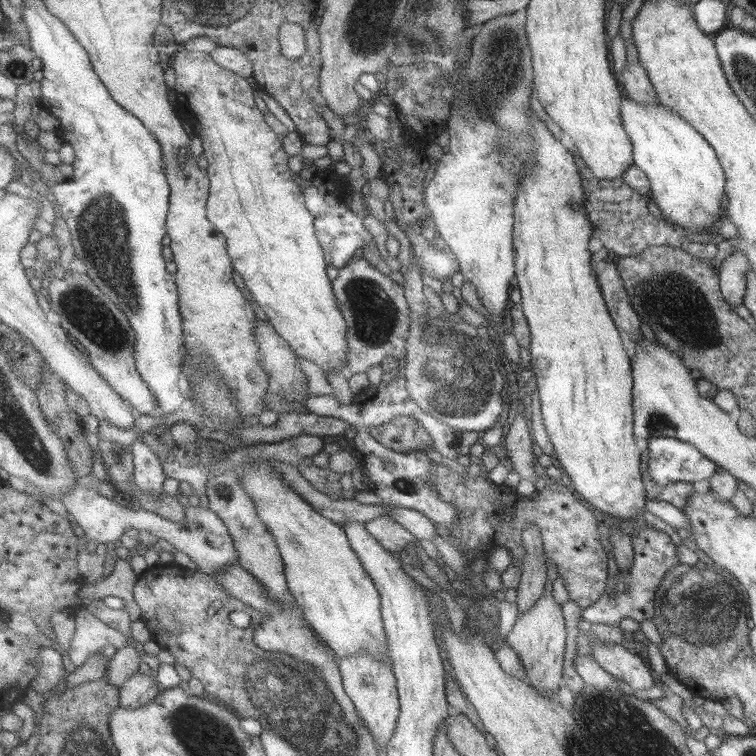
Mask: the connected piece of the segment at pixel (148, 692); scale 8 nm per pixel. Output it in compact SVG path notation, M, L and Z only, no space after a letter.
M139 671L135 676L132 676L122 684L120 687L121 707L139 709L145 706L145 704L149 704L149 702L155 700L155 697L159 694L159 686L155 684L155 680L153 680L153 676L151 675L152 673L153 671L149 671L149 673L143 675L143 673Z

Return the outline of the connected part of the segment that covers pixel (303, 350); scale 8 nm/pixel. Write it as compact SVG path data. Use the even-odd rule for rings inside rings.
M180 50L176 53L172 68L175 70L176 85L173 89L177 95L177 108L179 114L185 120L187 120L194 131L194 134L203 142L203 152L207 156L209 167L207 168L210 176L210 197L208 200L208 217L211 222L214 222L214 226L219 232L225 235L227 238L227 250L230 254L234 270L242 276L246 288L254 297L256 303L262 308L266 314L268 320L272 325L282 334L283 338L287 339L292 349L301 358L306 358L309 362L316 364L326 375L327 372L344 372L347 370L347 351L348 351L348 326L343 312L339 309L339 300L335 295L334 281L327 276L327 260L325 252L322 248L322 244L318 240L318 235L315 227L315 215L307 208L306 196L304 194L304 186L300 186L293 180L295 178L295 172L291 170L290 158L285 148L283 148L283 141L281 135L275 132L270 123L266 121L266 113L261 112L257 108L257 102L255 102L255 90L257 87L252 86L249 80L243 75L237 74L235 71L229 70L221 66L212 57L211 52L203 51L189 51Z

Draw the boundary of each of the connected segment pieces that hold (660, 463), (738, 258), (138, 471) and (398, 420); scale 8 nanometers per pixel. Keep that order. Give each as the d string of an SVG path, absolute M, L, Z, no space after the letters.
M666 436L649 437L641 443L647 449L648 473L663 486L669 483L694 483L710 478L716 464L692 444Z
M733 252L721 262L719 266L718 285L720 294L727 304L734 308L743 304L746 290L745 273L749 271L749 262L745 254Z
M139 438L134 440L131 447L135 463L134 479L137 484L151 496L162 497L165 495L163 482L168 475L160 456L150 444Z
M395 417L391 422L368 428L368 433L383 446L399 453L409 453L419 448L433 449L432 440L415 418Z

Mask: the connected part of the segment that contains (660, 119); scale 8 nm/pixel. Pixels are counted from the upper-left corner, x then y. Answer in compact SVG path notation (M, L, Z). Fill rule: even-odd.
M625 94L621 99L620 104L621 120L623 123L623 128L631 141L632 146L632 163L640 168L645 176L648 178L650 184L649 197L653 198L654 203L658 206L661 214L663 214L664 220L672 222L673 225L681 227L683 230L689 232L699 232L706 233L713 231L713 225L723 216L723 211L721 210L721 200L723 200L725 175L722 166L719 164L718 158L715 154L714 148L695 130L691 125L687 124L678 114L671 112L668 108L665 108L660 103L658 104L637 104L628 98Z

